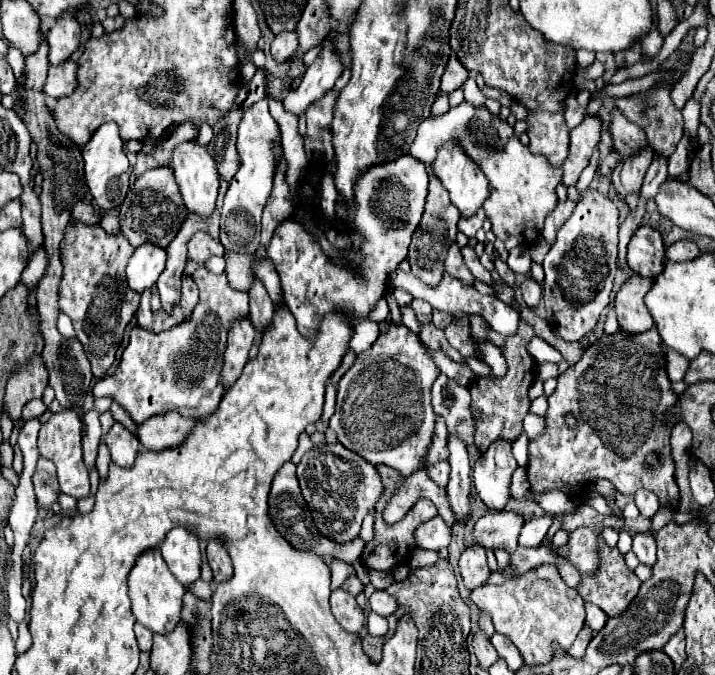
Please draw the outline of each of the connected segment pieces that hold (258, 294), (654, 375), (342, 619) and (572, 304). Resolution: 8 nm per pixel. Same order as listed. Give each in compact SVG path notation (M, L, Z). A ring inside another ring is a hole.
M258 279L252 285L252 291L248 295L250 295L250 319L252 319L252 325L254 325L256 333L262 335L272 325L274 303L268 297L262 281L258 281Z
M622 331L614 335L604 335L594 341L580 357L578 363L570 365L560 377L556 391L548 397L548 411L544 415L546 429L544 435L536 437L528 445L528 465L526 475L530 481L530 491L542 495L554 489L568 491L568 495L580 495L596 479L610 479L614 487L624 495L634 495L638 489L650 489L658 495L660 507L670 507L672 501L680 499L674 481L674 461L670 455L670 429L662 427L664 411L674 405L676 393L670 389L670 379L664 371L664 345L656 331L646 331L640 335L624 335ZM574 413L580 421L578 429L568 429L564 415ZM650 453L658 455L658 463L646 465Z
M336 589L332 591L330 597L330 605L332 605L332 613L336 617L336 621L350 633L360 633L362 625L364 625L364 613L356 603L356 597L346 593L344 589Z
M586 191L580 195L572 217L558 231L556 243L550 247L542 263L546 273L546 279L542 283L546 319L560 337L574 341L594 329L602 309L610 303L614 277L618 273L616 257L618 209L602 193Z

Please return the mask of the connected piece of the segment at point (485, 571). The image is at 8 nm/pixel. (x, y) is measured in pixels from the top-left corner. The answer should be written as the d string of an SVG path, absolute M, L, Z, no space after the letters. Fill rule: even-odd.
M472 545L468 547L462 555L460 555L460 573L464 579L464 585L468 589L476 589L484 583L488 583L490 577L490 569L486 563L486 549L480 545Z

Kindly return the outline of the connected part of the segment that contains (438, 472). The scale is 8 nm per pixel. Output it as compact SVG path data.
M440 461L440 463L432 465L432 469L428 471L428 475L430 475L440 487L446 487L446 485L448 485L448 479L450 479L450 463L448 463L448 461Z

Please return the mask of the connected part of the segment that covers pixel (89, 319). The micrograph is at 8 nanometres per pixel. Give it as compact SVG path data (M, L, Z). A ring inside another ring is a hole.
M76 223L76 227L66 227L60 251L64 265L60 283L60 311L72 319L76 337L84 345L84 351L92 363L94 377L104 377L114 363L124 329L140 305L140 293L132 291L126 281L126 265L134 253L134 247L122 233L110 235L100 225L88 227Z

